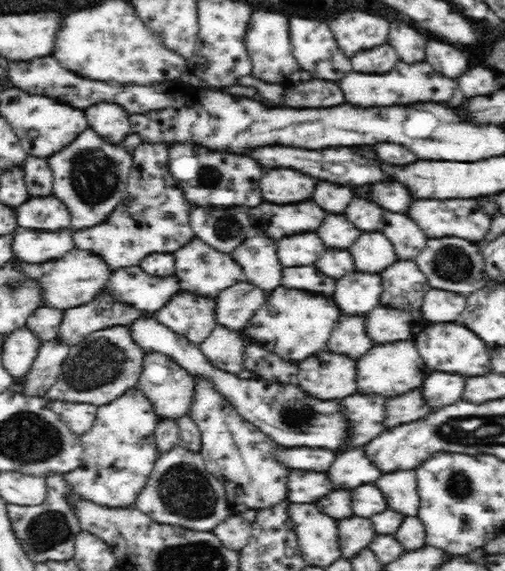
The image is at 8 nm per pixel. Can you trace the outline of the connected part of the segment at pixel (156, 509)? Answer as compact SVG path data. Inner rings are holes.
M179 445L170 451L160 452L146 486L137 494L132 507L159 524L204 532L213 532L220 522L234 514L227 501L224 483L207 470L202 454Z

